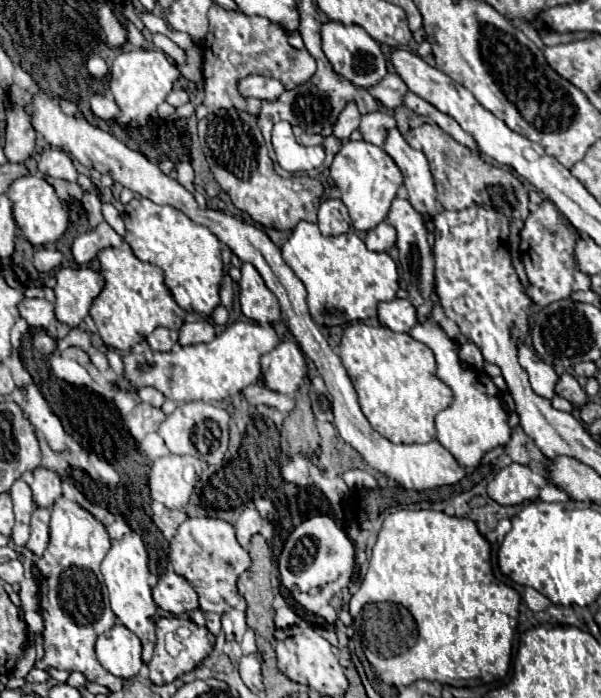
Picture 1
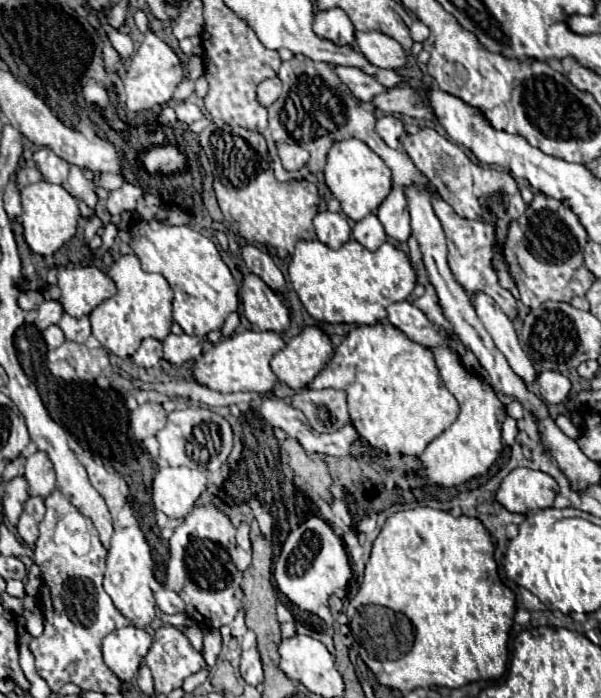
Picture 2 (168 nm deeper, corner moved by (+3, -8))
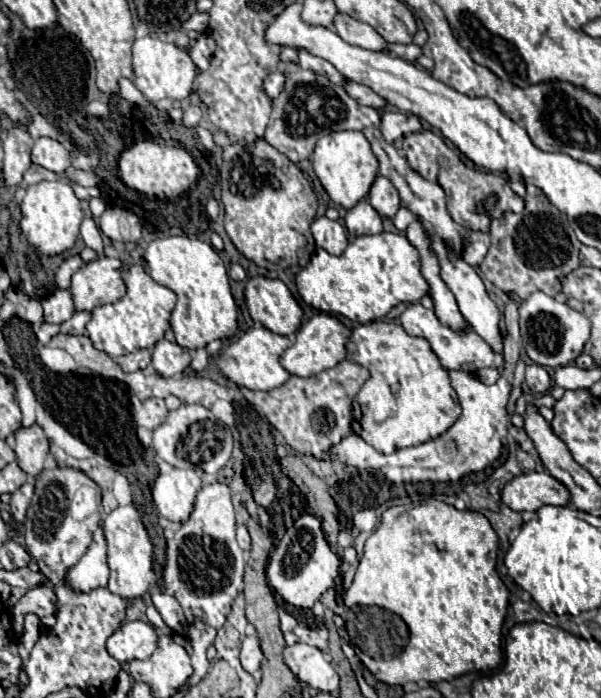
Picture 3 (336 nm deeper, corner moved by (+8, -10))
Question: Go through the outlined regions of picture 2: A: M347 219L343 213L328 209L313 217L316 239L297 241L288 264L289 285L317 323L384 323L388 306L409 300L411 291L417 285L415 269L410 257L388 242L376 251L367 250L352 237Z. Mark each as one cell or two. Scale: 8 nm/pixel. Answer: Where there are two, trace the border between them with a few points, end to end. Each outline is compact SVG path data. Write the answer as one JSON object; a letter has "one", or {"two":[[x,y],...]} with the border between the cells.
{"A":{"two":[[352,238],[349,238],[335,249],[316,239]]}}

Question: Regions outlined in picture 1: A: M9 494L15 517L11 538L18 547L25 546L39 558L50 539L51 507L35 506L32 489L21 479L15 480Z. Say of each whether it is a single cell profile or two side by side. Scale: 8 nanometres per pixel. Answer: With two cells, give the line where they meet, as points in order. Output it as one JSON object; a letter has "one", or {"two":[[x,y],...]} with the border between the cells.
{"A":{"two":[[35,506],[30,515],[29,535],[26,538],[25,545]]}}

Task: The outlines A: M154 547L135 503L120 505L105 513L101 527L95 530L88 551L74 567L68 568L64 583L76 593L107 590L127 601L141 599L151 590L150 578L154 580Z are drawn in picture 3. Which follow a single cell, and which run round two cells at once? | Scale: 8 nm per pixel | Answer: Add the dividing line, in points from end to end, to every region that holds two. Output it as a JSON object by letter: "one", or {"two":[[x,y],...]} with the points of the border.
{"A":{"two":[[101,526],[105,537],[106,562],[109,569],[106,589]]}}

